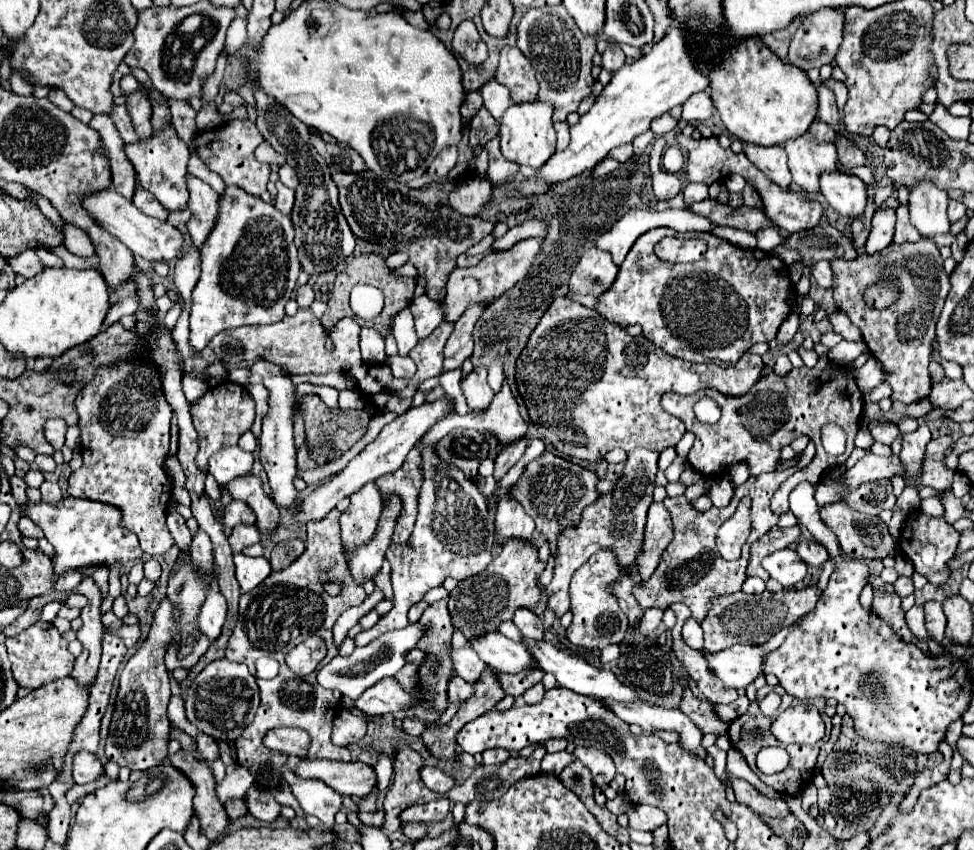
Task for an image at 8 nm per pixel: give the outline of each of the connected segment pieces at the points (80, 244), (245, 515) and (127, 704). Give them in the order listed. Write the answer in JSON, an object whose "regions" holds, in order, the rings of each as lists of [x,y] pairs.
{"regions":[[[[65,223],[65,225],[63,225],[63,237],[65,237],[65,247],[67,247],[73,255],[91,257],[91,255],[95,253],[93,243],[91,243],[89,235],[87,235],[83,229],[79,229],[79,227],[71,225],[71,223]]],[[[233,499],[223,511],[223,525],[233,527],[233,525],[239,525],[239,523],[253,525],[255,523],[255,515],[253,515],[253,509],[249,509],[249,505],[245,505],[239,499]]],[[[167,601],[155,613],[151,631],[139,651],[127,661],[125,669],[121,671],[117,703],[109,727],[109,737],[105,743],[107,759],[119,763],[121,767],[129,767],[131,771],[147,771],[161,765],[167,757],[167,743],[169,743],[169,719],[167,719],[167,705],[171,697],[169,689],[169,673],[163,663],[165,645],[169,643],[169,633],[173,633],[173,617],[169,617]]]]}

